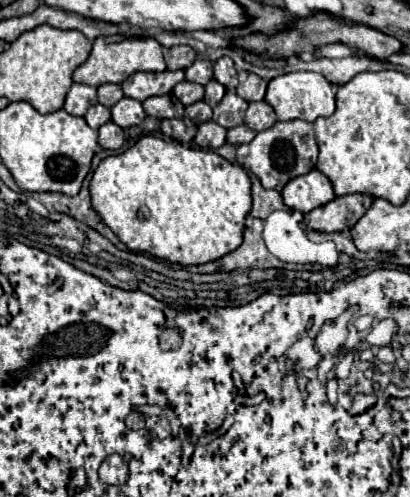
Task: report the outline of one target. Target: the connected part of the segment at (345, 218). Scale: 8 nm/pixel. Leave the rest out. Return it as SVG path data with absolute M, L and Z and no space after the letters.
M354 193L354 195L344 195L336 197L330 203L316 207L306 215L306 223L314 231L344 231L350 223L350 227L370 209L372 205L370 195Z

